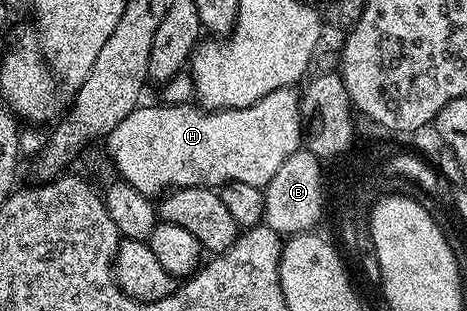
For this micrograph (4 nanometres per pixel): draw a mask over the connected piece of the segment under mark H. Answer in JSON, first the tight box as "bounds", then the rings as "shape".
{"bounds":[105,87,304,197],"shape":[[[282,87],[281,89],[273,89],[273,93],[261,97],[253,105],[248,107],[227,107],[224,111],[200,109],[195,105],[158,105],[159,107],[140,105],[133,109],[133,113],[129,113],[129,117],[125,117],[125,121],[121,121],[121,125],[117,125],[117,129],[113,129],[107,134],[105,146],[107,146],[108,153],[111,154],[109,159],[114,170],[125,181],[129,181],[129,185],[133,185],[133,189],[137,189],[143,195],[159,197],[177,187],[210,187],[218,189],[223,184],[232,183],[233,181],[245,181],[245,185],[253,185],[263,189],[266,188],[269,181],[273,181],[273,173],[277,173],[277,169],[281,169],[281,165],[285,165],[288,157],[293,152],[300,150],[301,144],[304,142],[303,113],[299,110],[300,98],[300,92],[295,87]]]}

